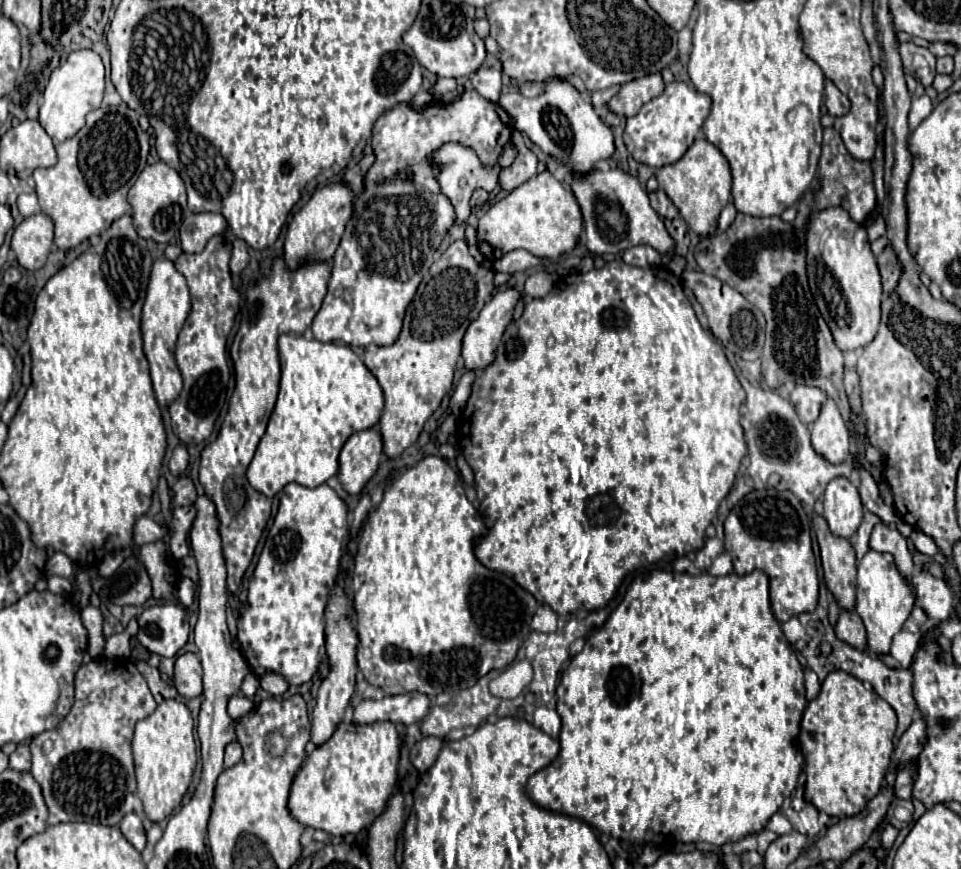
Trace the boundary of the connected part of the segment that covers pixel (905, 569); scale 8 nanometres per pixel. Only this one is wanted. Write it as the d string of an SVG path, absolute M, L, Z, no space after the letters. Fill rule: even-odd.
M877 522L873 532L871 532L871 542L869 546L873 550L879 550L879 552L889 552L895 556L897 560L897 566L901 570L901 574L909 580L911 578L911 570L913 570L913 560L911 560L911 554L907 550L907 542L903 538L903 534L891 526L891 524L885 524L885 522Z

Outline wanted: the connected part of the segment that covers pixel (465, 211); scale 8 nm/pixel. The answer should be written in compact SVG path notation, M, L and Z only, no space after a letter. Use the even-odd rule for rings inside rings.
M445 144L445 146L441 146L439 150L433 152L431 158L433 158L433 162L437 162L439 168L441 168L441 174L439 174L441 190L443 190L443 194L451 200L451 204L453 204L453 208L455 208L455 212L457 212L457 220L465 222L465 220L469 218L469 214L471 214L469 198L471 198L473 190L475 190L475 188L483 188L483 190L491 192L491 190L497 186L497 176L499 176L499 172L501 172L503 168L511 166L513 160L515 160L515 156L517 156L517 148L515 148L513 144L507 144L507 146L503 148L503 152L501 152L497 164L495 164L493 168L485 168L485 166L481 166L481 162L477 160L477 154L475 154L473 150L461 146L461 144Z

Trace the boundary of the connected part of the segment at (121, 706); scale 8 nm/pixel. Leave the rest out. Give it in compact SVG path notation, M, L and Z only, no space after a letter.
M93 658L89 664L79 668L75 676L75 704L71 712L57 728L37 734L29 744L33 756L31 774L43 790L43 798L49 808L49 824L89 822L115 826L125 814L143 812L141 800L137 796L131 738L135 724L141 718L147 718L155 706L157 704L149 692L145 678L129 658Z

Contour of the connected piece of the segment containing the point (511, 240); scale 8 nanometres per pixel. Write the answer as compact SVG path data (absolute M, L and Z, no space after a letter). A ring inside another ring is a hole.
M541 172L523 182L503 200L495 202L479 220L477 238L479 250L485 258L497 260L499 256L523 248L539 258L557 258L575 248L581 234L581 210L575 198L553 178L551 172Z

